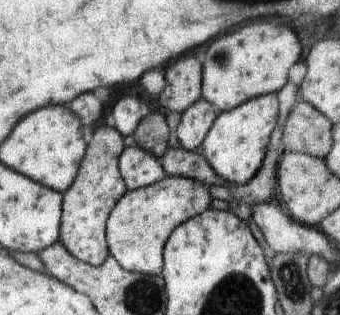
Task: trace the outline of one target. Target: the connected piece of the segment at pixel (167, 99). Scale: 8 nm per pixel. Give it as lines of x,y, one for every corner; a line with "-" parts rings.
195,56
177,58
167,68
167,86
159,95
162,108
182,113
202,98
202,64

